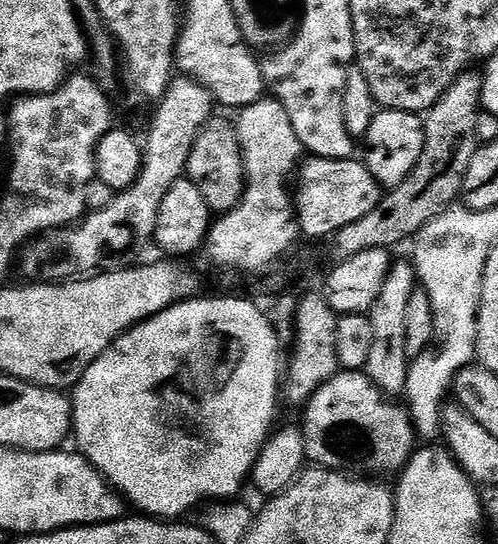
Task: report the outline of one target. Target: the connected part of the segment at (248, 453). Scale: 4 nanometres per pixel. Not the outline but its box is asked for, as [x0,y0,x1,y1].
[71,295,283,519]

